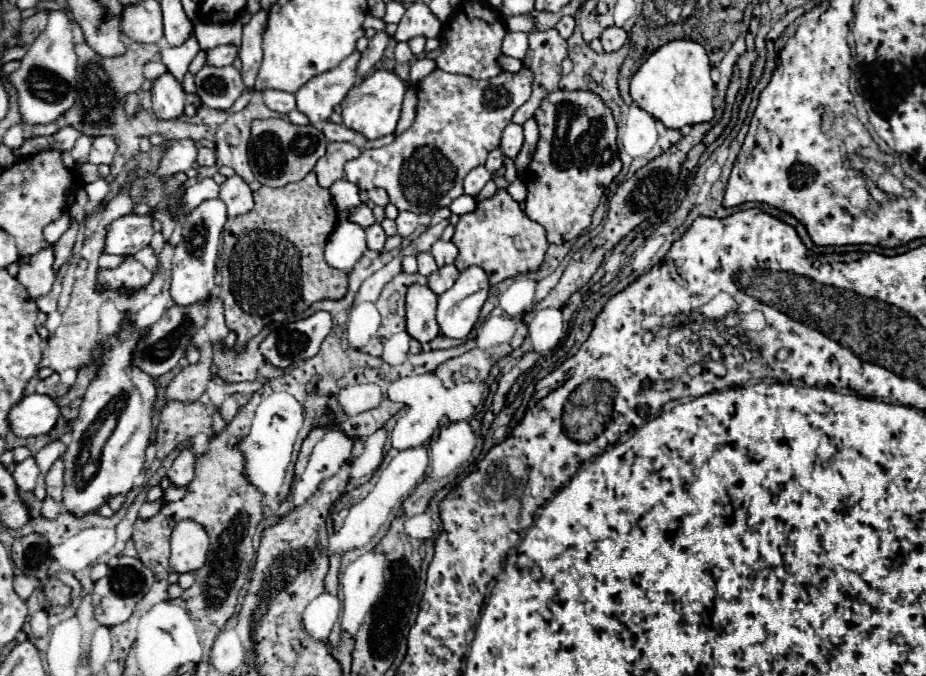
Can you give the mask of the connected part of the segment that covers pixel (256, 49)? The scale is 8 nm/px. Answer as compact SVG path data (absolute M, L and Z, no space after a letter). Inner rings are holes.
M260 10L244 26L240 60L242 60L242 80L248 88L254 86L256 74L262 64L262 32L266 28L266 20L268 20L268 10Z

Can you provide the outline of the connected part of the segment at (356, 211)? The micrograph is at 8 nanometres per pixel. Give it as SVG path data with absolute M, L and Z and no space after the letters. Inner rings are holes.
M360 204L360 206L352 208L350 220L356 222L356 224L360 224L362 228L368 228L368 226L374 224L374 214L372 214L372 210L366 204Z

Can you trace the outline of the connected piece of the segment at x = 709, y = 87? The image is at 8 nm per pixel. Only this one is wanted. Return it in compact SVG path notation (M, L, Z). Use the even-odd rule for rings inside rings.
M674 40L658 48L634 74L630 82L632 100L666 128L680 130L686 124L708 122L714 116L714 82L710 78L706 50L692 40Z

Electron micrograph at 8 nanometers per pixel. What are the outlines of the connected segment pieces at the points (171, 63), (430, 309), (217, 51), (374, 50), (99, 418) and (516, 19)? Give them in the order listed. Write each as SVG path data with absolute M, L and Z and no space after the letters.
M190 38L188 42L184 42L182 46L176 46L176 48L162 48L160 50L160 60L166 64L166 68L170 70L170 74L182 84L182 78L184 74L188 72L188 64L192 62L192 58L200 52L200 46L198 46L198 40L196 38Z
M410 286L406 294L406 332L426 344L434 340L438 332L436 322L436 294L428 286Z
M216 46L206 52L206 64L208 66L228 66L238 56L236 46Z
M384 30L378 32L378 34L370 40L368 50L360 56L358 66L356 66L356 78L358 78L358 80L362 80L362 78L364 78L364 76L374 68L374 64L382 58L386 44L388 44L388 34L386 34Z
M128 320L122 322L120 346L110 346L100 374L86 390L78 420L72 428L72 442L64 452L64 506L74 516L98 512L110 498L128 494L144 464L144 452L150 444L152 406L156 400L154 380L130 364L130 354L146 332Z
M520 14L520 16L508 16L506 26L510 32L534 32L536 30L536 22L532 16L528 14Z

